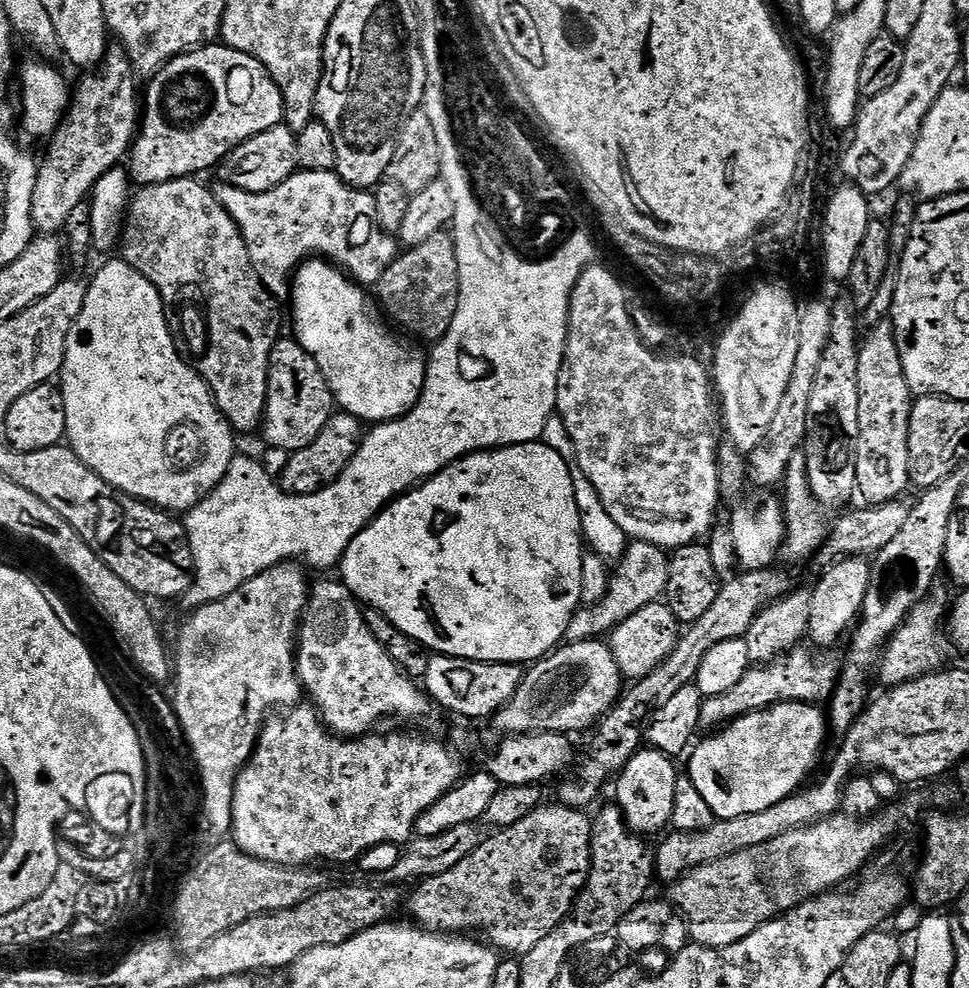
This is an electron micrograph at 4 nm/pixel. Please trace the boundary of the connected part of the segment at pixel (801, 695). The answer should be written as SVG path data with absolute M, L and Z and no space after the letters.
M797 646L790 652L763 666L752 666L740 682L722 694L714 694L702 702L700 727L704 730L719 730L725 724L731 724L739 716L751 712L761 712L781 702L786 704L815 704L832 699L838 679L838 664L828 654L811 656L804 646Z

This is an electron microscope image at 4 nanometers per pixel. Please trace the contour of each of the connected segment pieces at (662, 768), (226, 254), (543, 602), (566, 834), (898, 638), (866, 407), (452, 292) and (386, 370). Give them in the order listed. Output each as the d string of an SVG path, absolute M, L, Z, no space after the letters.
M644 746L619 772L615 781L615 784L617 783L615 803L620 813L624 815L631 832L648 838L651 837L651 832L663 833L671 825L674 814L674 786L678 775L676 764L677 761L673 757L659 752L656 748Z
M185 178L150 184L141 187L140 193L131 197L122 229L122 258L151 283L160 280L160 268L164 268L172 280L196 280L196 284L204 284L208 292L216 292L216 300L212 300L212 356L208 356L207 362L199 362L198 371L216 400L216 409L228 419L233 432L243 434L255 428L257 431L264 422L270 354L282 336L281 305L258 278L234 218L230 218L228 211L218 202L215 191L211 187L203 188L198 181Z
M543 442L515 444L509 448L494 448L463 456L443 468L436 476L429 476L419 486L396 497L356 535L354 542L350 542L344 557L340 559L338 576L357 600L368 608L377 608L383 616L390 618L390 622L394 622L394 626L402 634L414 638L433 653L487 664L531 666L560 647L572 616L581 607L582 562L585 551L580 535L578 502L574 498L574 482L570 478L568 461L562 458L562 454L550 450L550 446Z
M548 802L534 809L530 814L526 814L526 818L522 818L522 822L514 822L514 826L493 831L478 846L478 850L474 850L474 854L462 858L462 862L458 862L458 866L454 866L446 873L438 874L437 877L421 879L415 885L417 888L413 890L412 897L409 900L407 897L406 900L406 908L412 911L411 919L419 927L441 934L480 934L476 932L484 931L483 939L491 947L504 954L523 954L534 950L534 946L538 946L538 942L542 942L542 938L546 938L546 934L550 934L550 930L554 930L554 926L558 926L566 919L572 908L572 903L576 900L576 895L580 893L588 880L588 871L592 865L592 820L588 815L587 811L579 808L568 808L559 802L553 802L553 804Z
M925 598L909 612L897 632L888 641L882 659L878 664L878 673L884 686L895 686L904 684L907 680L917 680L923 676L930 676L934 672L939 672L949 663L948 648L950 649L949 639L940 630L940 619L945 619L946 604L940 600Z
M891 319L878 322L863 333L858 354L858 438L856 439L856 487L869 505L889 504L910 488L910 418L914 393L902 368L896 332Z
M447 231L439 232L434 234L434 238L422 242L422 246L407 249L397 255L382 274L380 283L375 285L374 292L377 292L375 295L379 307L387 315L389 312L405 328L405 333L413 332L429 342L441 340L446 330L450 330L450 322L454 322L460 293L453 237Z
M309 258L296 269L292 277L292 290L290 293L290 305L292 304L292 324L296 327L294 338L297 340L307 352L314 358L314 362L318 362L318 366L322 370L322 374L326 378L326 382L332 388L332 399L343 411L348 412L350 415L355 416L361 422L383 422L385 420L396 420L400 416L405 416L417 402L420 400L420 395L424 389L424 379L428 373L428 361L425 353L420 353L418 349L412 344L407 344L403 340L403 335L395 336L386 325L380 321L382 317L381 309L378 307L375 299L368 300L368 296L361 285L353 282L337 265L323 259L323 258Z

